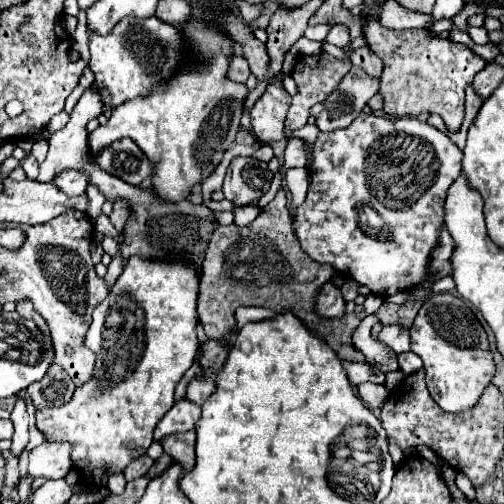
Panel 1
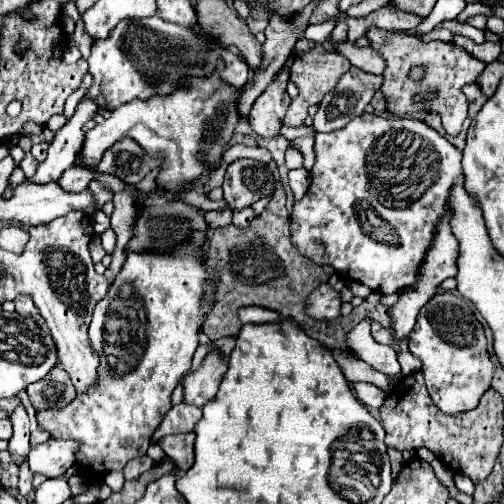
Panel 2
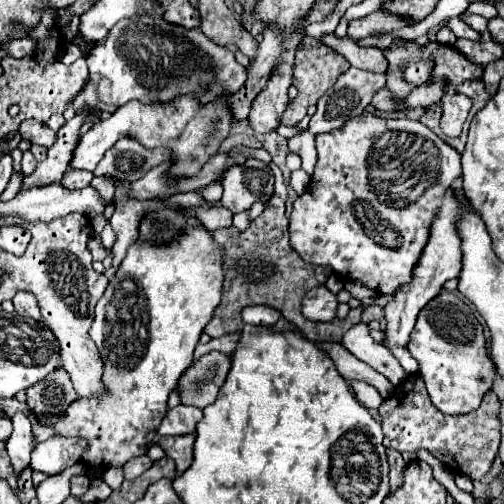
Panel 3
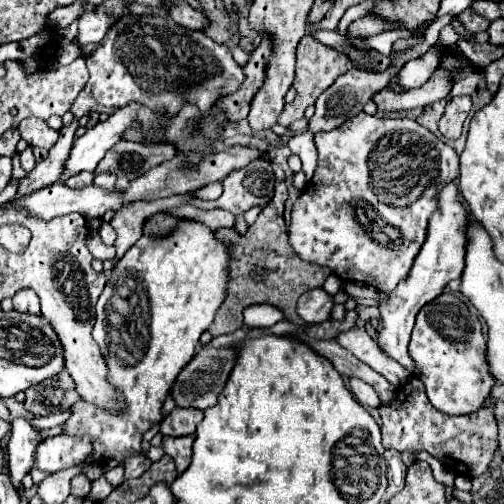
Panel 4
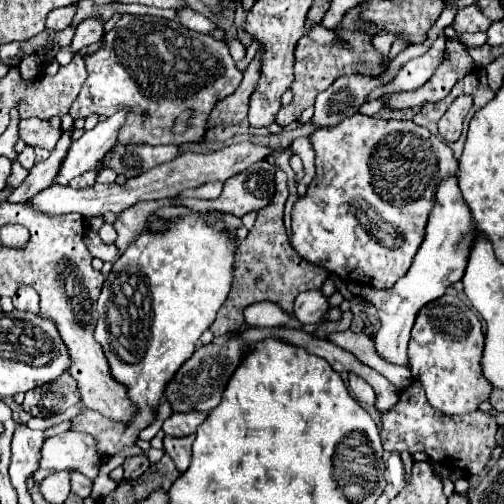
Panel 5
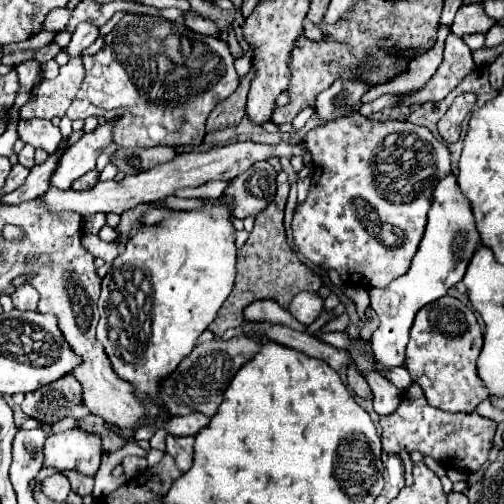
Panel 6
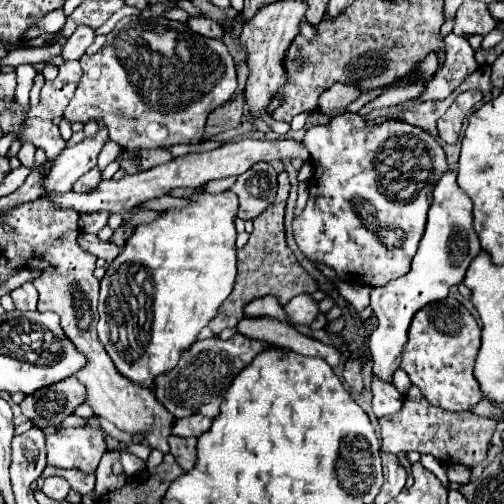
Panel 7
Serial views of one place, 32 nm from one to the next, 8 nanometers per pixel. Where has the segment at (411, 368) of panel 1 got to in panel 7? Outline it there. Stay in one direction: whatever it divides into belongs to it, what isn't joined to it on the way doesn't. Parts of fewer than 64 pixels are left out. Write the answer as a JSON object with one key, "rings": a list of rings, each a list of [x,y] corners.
{"rings":[[[448,168],[434,188],[434,202],[428,210],[426,232],[420,240],[418,252],[412,260],[412,268],[406,276],[388,282],[382,288],[372,288],[370,306],[378,316],[378,328],[370,336],[372,352],[372,376],[384,382],[392,382],[394,372],[400,366],[402,348],[408,340],[408,324],[412,316],[434,300],[444,300],[454,284],[460,284],[470,262],[480,252],[480,240],[472,228],[472,200],[456,184],[456,172]]]}

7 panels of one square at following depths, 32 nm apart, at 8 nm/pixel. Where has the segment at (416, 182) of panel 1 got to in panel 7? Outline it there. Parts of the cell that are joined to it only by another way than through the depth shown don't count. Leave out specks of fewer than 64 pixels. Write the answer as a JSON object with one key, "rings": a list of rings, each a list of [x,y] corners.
{"rings":[[[340,114],[328,126],[312,126],[306,130],[304,144],[310,150],[314,176],[308,182],[310,198],[304,214],[294,220],[294,240],[302,254],[310,260],[330,266],[342,282],[384,286],[408,272],[424,234],[426,212],[432,204],[432,188],[448,170],[442,146],[424,130],[400,120],[380,126],[366,126],[358,114]]]}

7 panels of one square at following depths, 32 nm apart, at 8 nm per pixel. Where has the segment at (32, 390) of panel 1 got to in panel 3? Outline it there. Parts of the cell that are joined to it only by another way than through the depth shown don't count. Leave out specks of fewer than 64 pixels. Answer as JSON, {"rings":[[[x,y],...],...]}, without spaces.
{"rings":[[[58,368],[52,376],[44,378],[42,382],[30,386],[26,390],[26,406],[36,416],[48,416],[48,414],[60,414],[64,412],[72,402],[78,400],[78,394],[72,386],[72,380],[64,368]]]}

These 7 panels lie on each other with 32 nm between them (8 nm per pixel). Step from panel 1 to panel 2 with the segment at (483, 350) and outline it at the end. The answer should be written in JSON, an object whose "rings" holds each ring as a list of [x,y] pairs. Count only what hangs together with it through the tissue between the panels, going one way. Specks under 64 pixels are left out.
{"rings":[[[440,292],[424,304],[410,334],[408,350],[422,360],[422,374],[430,398],[446,414],[460,414],[476,408],[494,378],[494,362],[488,354],[482,324],[476,320],[468,300],[452,292]]]}

